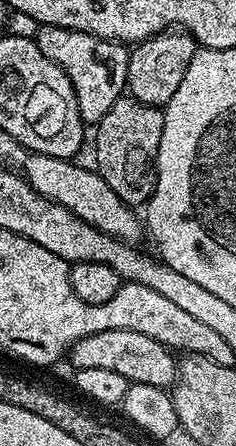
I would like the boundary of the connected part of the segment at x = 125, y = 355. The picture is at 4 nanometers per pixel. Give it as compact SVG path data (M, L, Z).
M112 329L111 331L99 331L99 335L87 335L67 350L67 361L73 364L74 370L100 367L123 375L123 379L127 379L131 383L151 383L151 387L159 387L160 389L169 389L177 378L178 358L163 343L159 343L155 339L151 339L151 335L143 335L139 331Z

